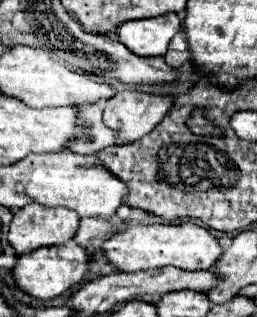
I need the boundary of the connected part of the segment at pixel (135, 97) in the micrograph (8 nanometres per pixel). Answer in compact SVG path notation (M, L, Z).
M139 91L115 93L103 111L103 123L117 131L117 143L125 145L141 139L167 115L173 107L169 97L149 95Z

